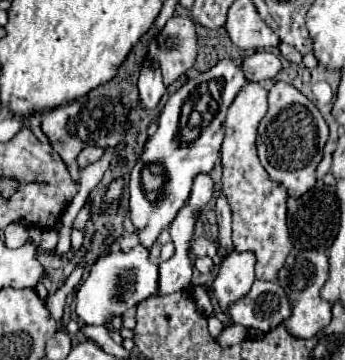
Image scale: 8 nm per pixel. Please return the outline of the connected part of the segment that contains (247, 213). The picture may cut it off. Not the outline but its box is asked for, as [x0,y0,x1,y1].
[221,83,291,281]

